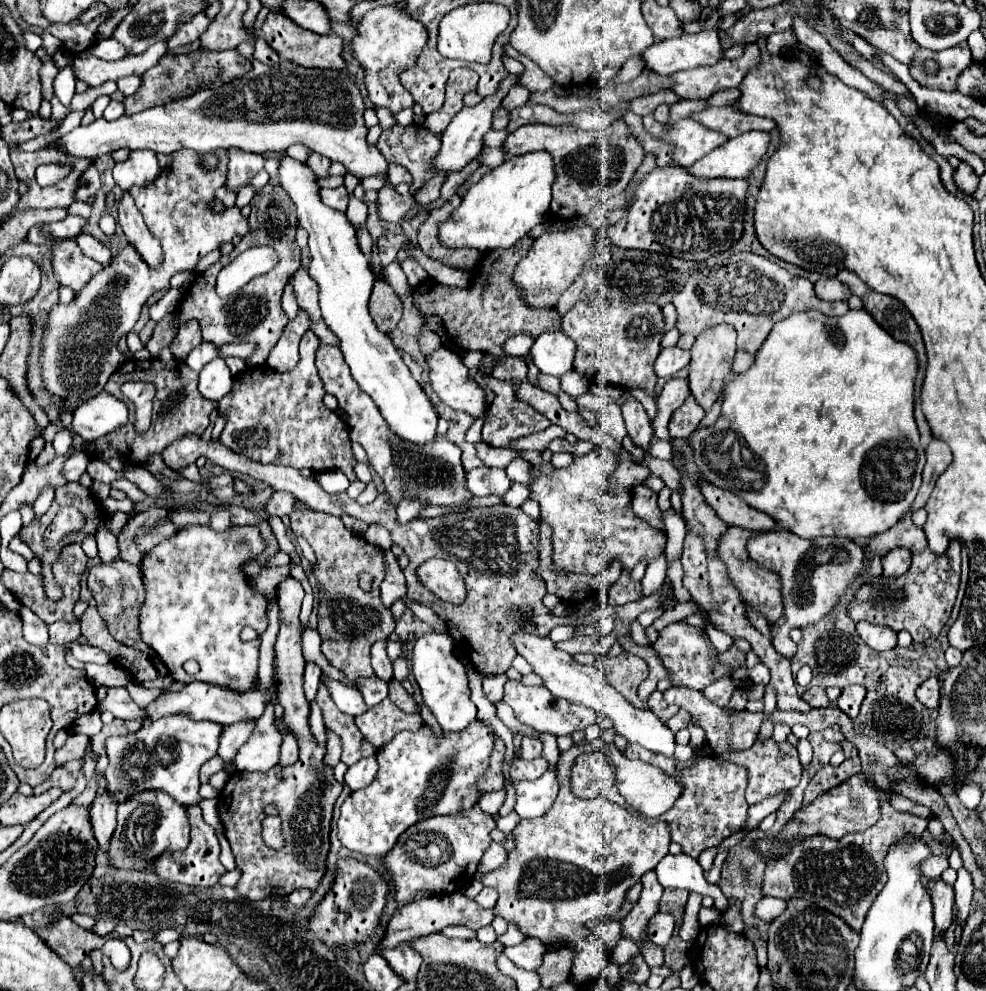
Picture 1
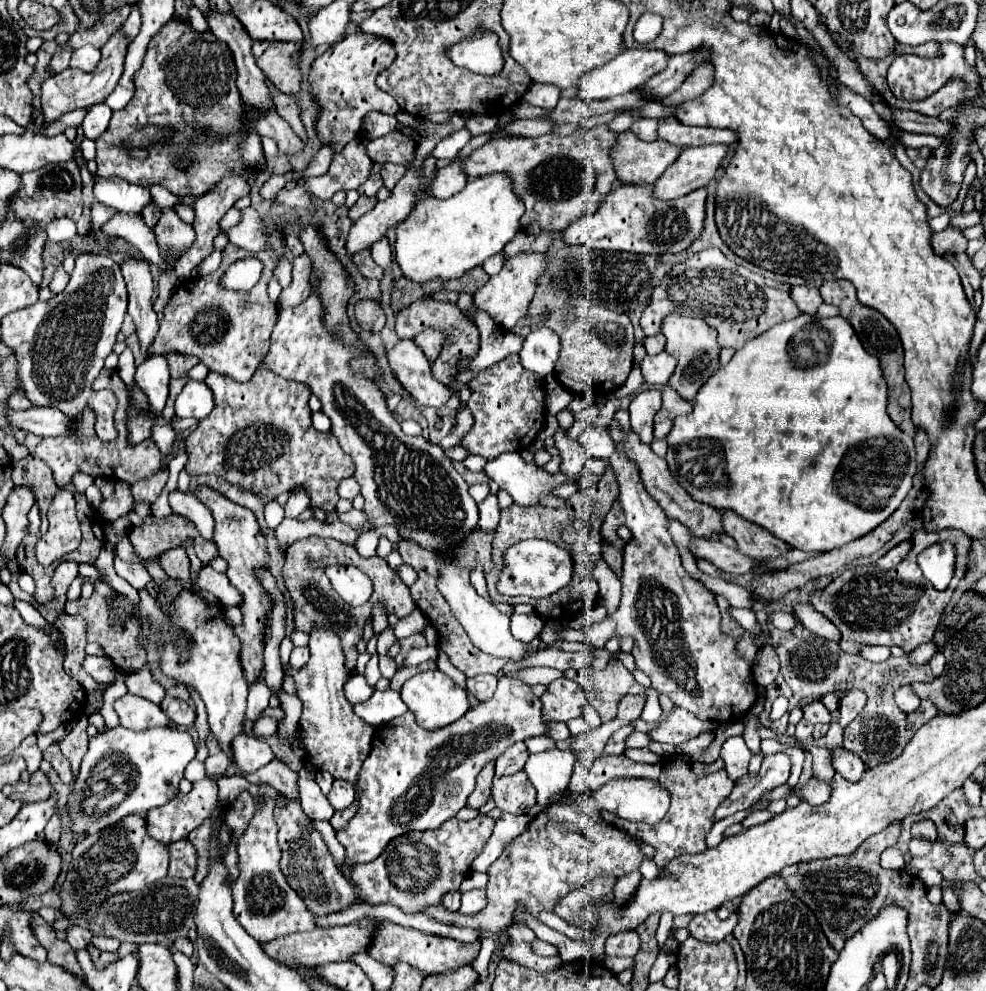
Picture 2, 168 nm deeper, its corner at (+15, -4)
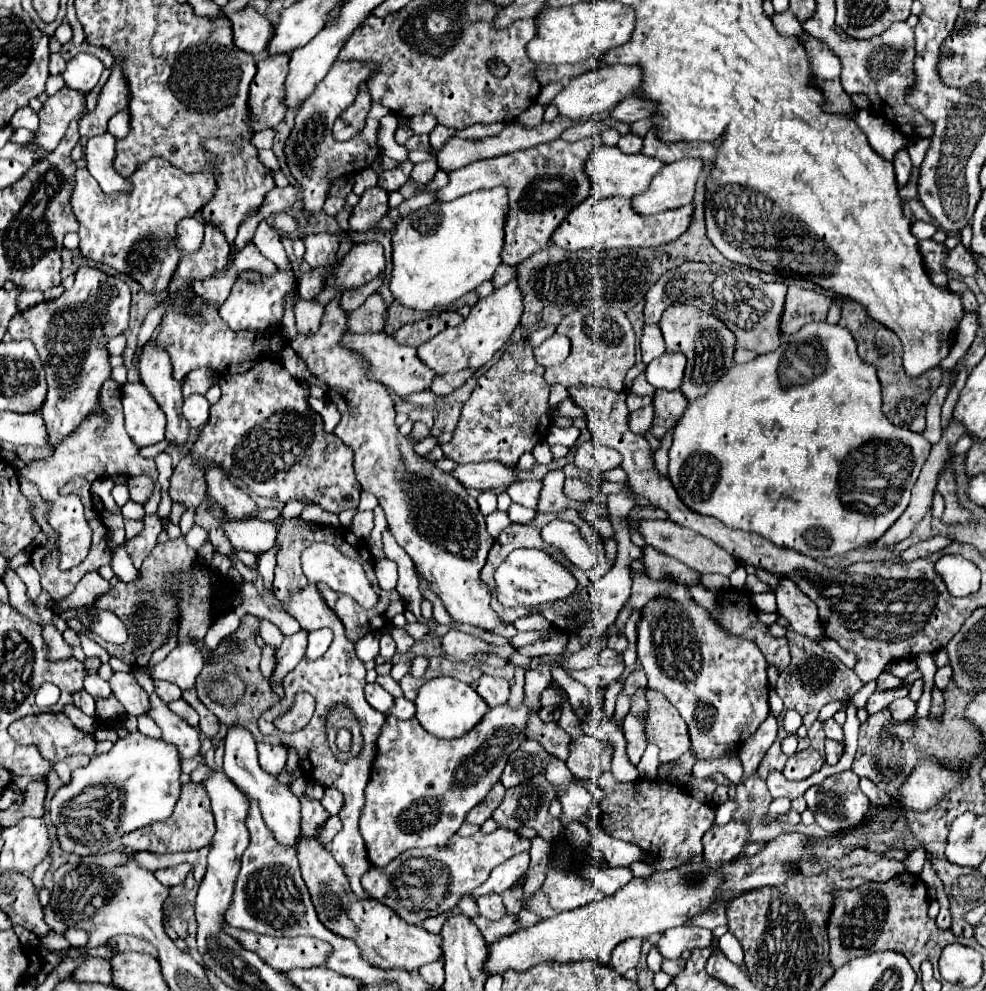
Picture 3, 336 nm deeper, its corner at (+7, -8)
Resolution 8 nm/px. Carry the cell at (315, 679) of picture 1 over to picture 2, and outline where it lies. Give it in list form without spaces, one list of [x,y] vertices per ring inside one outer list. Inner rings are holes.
[[[293,648],[291,652],[291,668],[301,668],[309,660],[309,648]]]

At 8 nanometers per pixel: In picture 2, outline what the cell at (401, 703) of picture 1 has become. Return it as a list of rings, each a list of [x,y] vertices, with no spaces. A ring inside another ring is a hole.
[[[373,654],[371,660],[369,660],[369,664],[367,664],[367,668],[365,668],[365,678],[367,678],[367,682],[369,682],[371,688],[375,688],[377,680],[381,678],[381,672],[379,672],[379,668],[377,668],[377,660],[379,660],[379,656]]]

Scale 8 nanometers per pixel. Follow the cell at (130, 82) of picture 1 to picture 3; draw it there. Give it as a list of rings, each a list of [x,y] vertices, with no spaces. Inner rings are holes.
[[[121,110],[109,120],[109,134],[117,140],[123,140],[129,134],[129,110]]]

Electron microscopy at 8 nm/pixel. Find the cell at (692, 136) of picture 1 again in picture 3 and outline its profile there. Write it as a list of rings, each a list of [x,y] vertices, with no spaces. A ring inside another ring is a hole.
[[[601,146],[589,154],[589,160],[585,162],[585,174],[589,176],[591,182],[591,194],[597,198],[607,198],[607,196],[621,196],[621,198],[631,198],[639,192],[645,192],[649,186],[651,178],[663,168],[663,162],[657,158],[641,156],[641,154],[623,154],[615,146]]]

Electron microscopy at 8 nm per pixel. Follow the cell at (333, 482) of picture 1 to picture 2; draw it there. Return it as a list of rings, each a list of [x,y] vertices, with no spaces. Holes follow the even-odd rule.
[[[303,490],[291,492],[291,496],[289,496],[287,504],[285,504],[285,518],[295,518],[307,508],[309,508],[309,494],[303,492]]]

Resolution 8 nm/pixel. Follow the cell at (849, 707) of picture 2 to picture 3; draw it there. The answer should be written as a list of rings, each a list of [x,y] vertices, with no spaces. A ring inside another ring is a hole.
[[[901,686],[901,688],[895,688],[895,690],[883,690],[883,692],[875,692],[869,700],[867,700],[867,712],[869,714],[875,714],[883,708],[887,708],[887,704],[891,704],[893,700],[897,698],[903,698],[909,694],[909,686]]]

